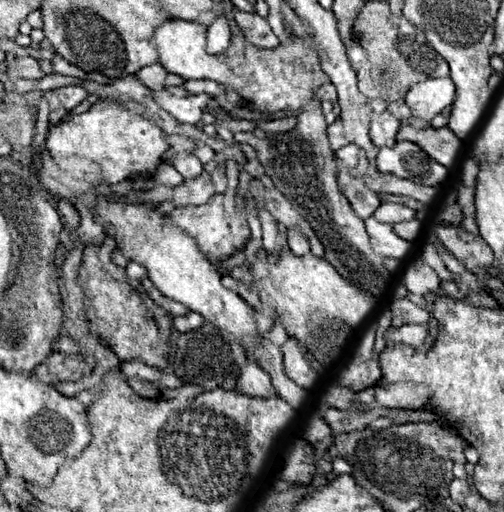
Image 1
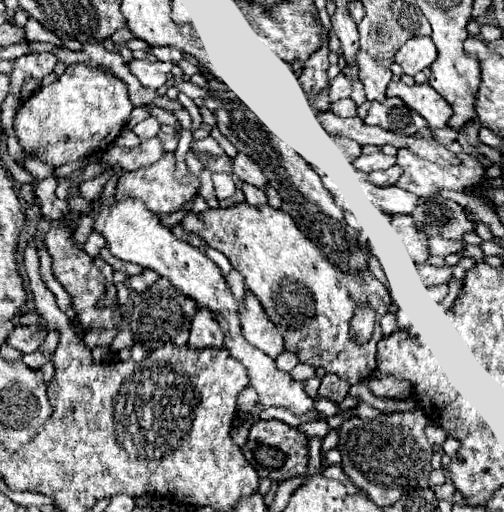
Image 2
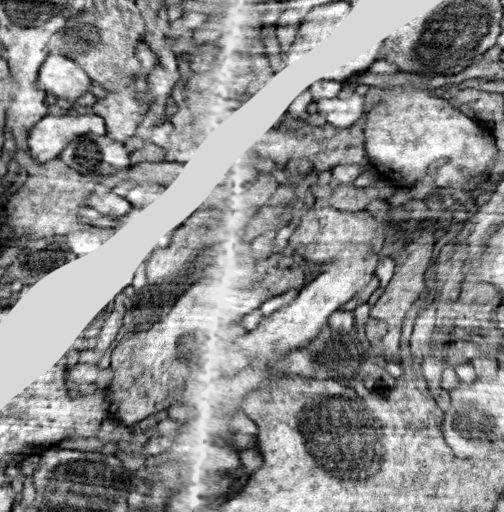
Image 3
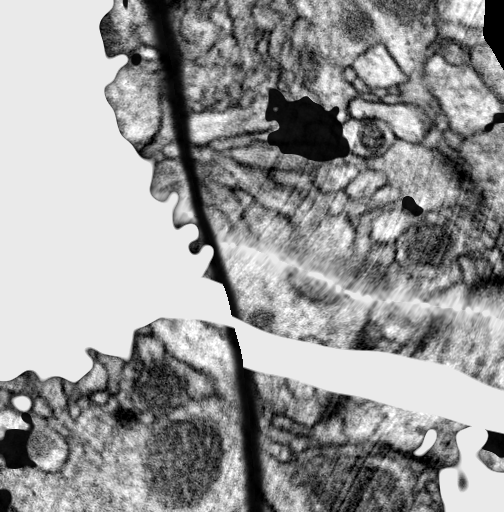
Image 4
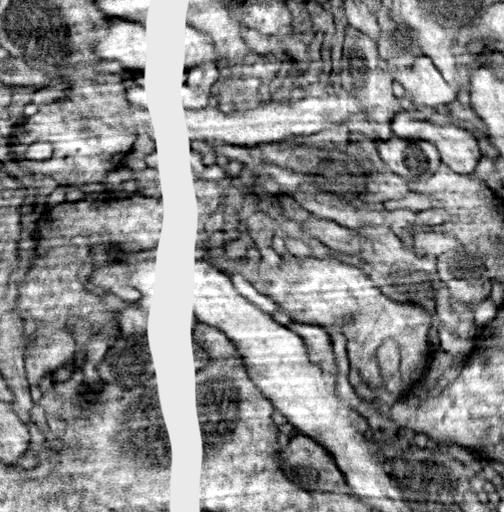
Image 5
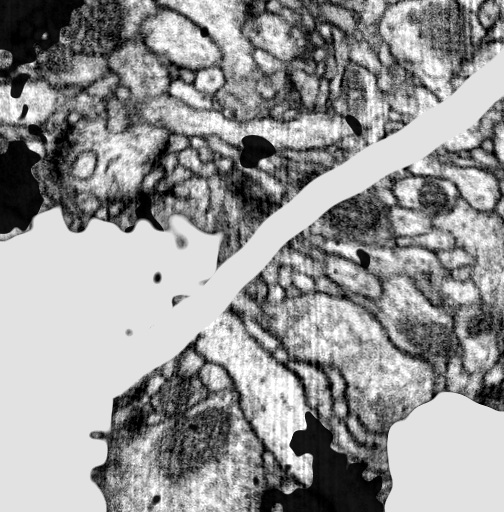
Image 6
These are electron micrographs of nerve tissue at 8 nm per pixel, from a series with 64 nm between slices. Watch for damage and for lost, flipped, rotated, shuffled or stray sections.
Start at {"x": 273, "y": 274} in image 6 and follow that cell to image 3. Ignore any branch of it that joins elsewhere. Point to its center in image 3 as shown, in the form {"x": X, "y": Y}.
{"x": 282, "y": 236}

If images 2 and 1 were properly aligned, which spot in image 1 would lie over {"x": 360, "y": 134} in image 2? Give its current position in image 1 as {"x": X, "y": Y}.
{"x": 375, "y": 181}

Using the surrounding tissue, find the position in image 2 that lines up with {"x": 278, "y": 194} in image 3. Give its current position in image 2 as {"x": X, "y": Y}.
{"x": 211, "y": 143}

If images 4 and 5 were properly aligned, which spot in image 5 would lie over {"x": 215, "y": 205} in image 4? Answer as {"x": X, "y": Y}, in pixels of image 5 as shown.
{"x": 263, "y": 212}

